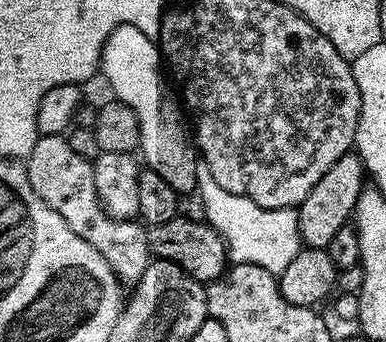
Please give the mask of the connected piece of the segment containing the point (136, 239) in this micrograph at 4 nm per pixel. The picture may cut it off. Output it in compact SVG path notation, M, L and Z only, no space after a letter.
M58 134L45 135L38 138L33 144L33 152L25 159L29 184L65 224L81 240L93 244L101 256L105 256L105 264L119 278L119 285L124 288L134 288L141 280L148 262L153 255L147 243L147 230L138 221L110 218L97 196L93 184L93 168L91 162L83 159L77 152L69 148L65 137Z

